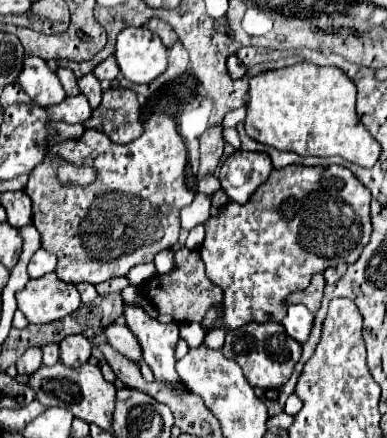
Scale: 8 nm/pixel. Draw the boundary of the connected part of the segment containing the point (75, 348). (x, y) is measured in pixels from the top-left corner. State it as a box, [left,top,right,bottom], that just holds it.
[60,335,92,367]

